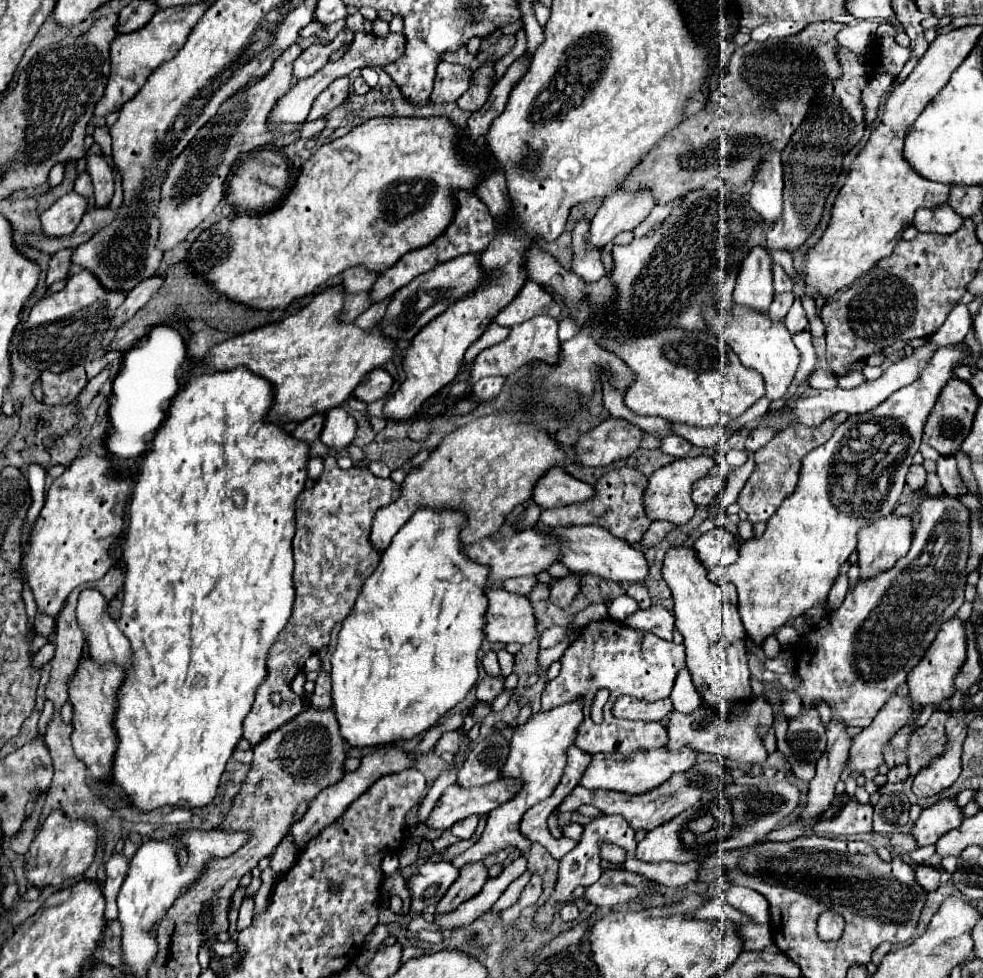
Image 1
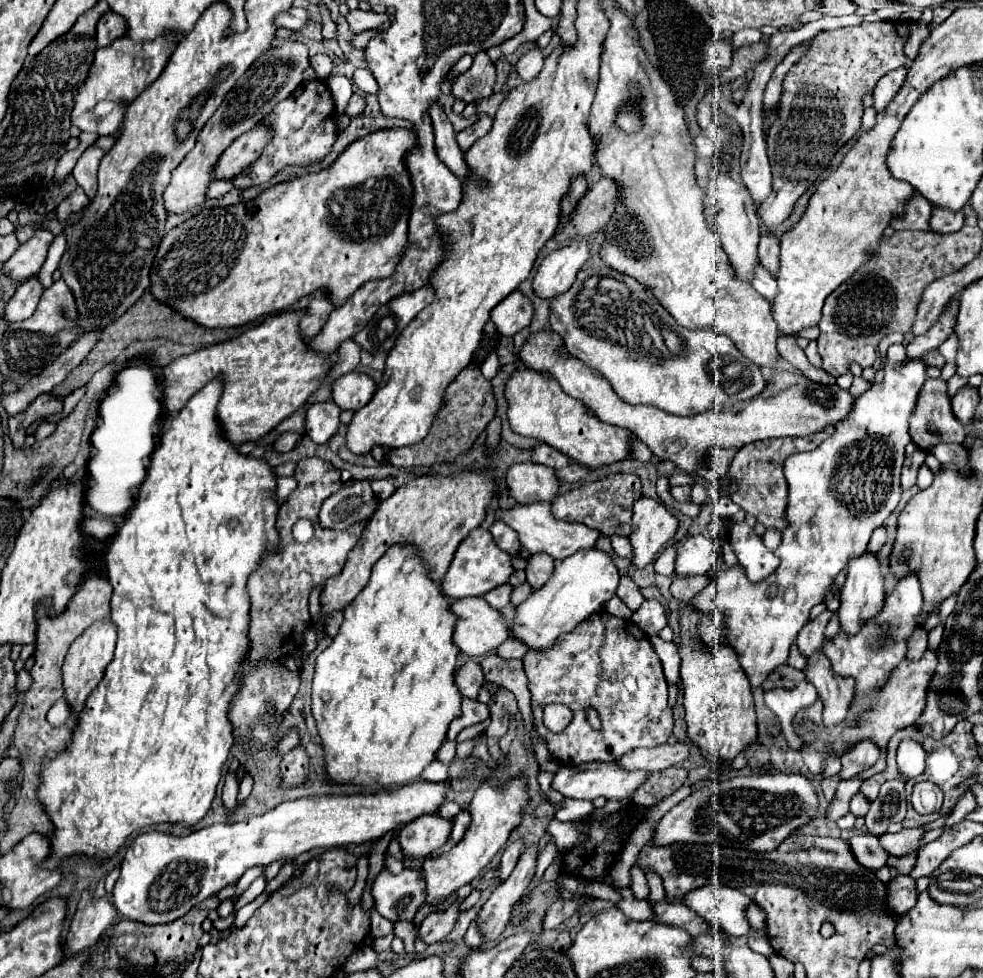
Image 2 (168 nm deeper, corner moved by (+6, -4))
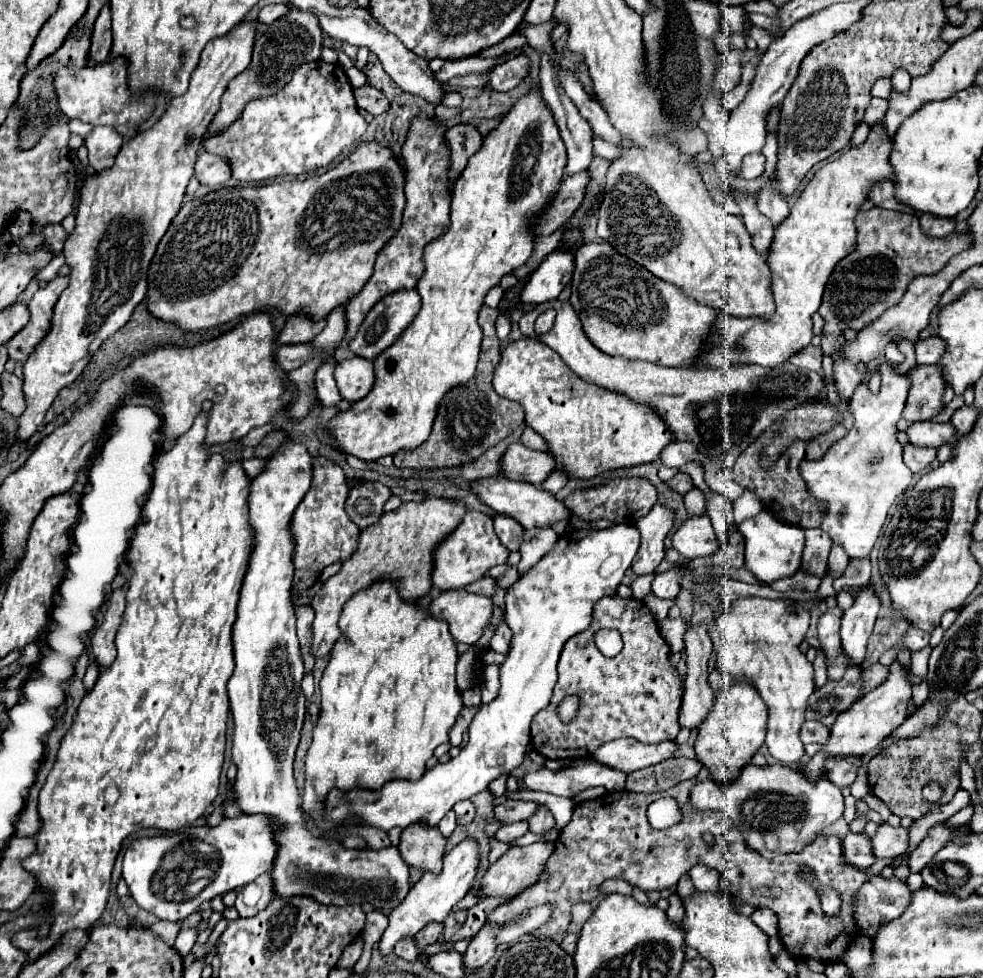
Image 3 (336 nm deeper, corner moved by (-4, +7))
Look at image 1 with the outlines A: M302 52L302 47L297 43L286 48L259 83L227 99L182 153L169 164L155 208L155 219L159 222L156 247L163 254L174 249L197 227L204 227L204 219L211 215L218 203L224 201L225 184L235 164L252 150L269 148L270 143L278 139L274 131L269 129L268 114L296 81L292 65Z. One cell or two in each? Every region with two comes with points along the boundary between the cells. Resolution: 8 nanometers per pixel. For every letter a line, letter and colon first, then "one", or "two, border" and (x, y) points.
A: one

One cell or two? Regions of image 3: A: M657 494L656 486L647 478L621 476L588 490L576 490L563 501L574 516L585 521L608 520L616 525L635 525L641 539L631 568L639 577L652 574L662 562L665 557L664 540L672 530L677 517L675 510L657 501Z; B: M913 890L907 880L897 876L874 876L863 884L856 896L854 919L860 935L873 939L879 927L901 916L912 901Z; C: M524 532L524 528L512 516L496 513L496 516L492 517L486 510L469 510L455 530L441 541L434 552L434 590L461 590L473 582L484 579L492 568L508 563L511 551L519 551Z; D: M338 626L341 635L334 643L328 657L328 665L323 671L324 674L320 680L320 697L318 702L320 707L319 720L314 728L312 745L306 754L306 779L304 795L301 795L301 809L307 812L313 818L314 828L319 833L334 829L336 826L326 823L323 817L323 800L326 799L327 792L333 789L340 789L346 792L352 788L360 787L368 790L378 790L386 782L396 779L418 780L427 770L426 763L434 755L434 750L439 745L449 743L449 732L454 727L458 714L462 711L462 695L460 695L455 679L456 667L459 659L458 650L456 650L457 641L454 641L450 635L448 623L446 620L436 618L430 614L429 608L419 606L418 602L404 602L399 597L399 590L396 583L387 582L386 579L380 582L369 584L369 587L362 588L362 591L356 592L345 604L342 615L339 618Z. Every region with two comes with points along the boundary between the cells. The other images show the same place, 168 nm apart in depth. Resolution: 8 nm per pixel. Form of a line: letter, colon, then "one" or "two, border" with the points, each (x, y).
A: two, border (656, 500), (653, 506), (634, 524)
B: one
C: two, border (493, 517), (493, 530), (499, 540), (510, 551)
D: one

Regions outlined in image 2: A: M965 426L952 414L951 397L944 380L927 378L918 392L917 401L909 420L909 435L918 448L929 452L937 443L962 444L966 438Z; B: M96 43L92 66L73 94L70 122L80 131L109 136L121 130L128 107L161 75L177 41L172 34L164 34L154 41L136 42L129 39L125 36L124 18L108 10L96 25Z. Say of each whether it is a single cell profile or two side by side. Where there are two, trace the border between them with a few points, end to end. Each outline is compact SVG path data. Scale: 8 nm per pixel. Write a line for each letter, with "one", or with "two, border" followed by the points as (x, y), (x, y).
A: one
B: two, border (124, 36), (116, 38), (107, 46), (97, 48)

